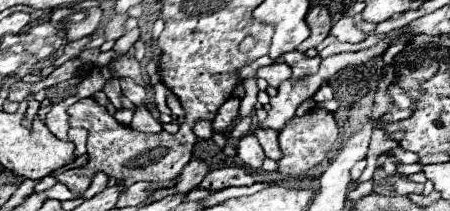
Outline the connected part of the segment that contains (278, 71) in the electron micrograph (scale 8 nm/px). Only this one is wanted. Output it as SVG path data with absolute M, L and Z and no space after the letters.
M275 62L271 66L263 66L257 72L257 78L265 78L269 82L269 86L273 86L273 88L277 88L289 76L291 76L291 68L287 68L285 62Z

